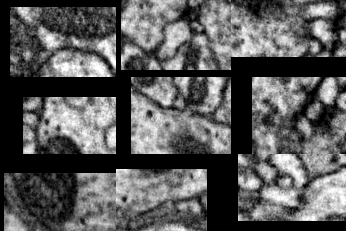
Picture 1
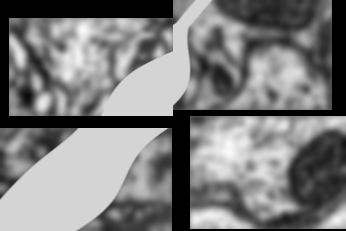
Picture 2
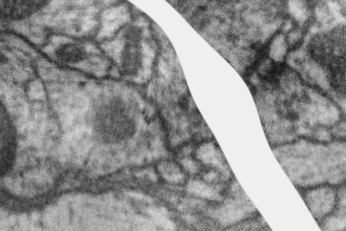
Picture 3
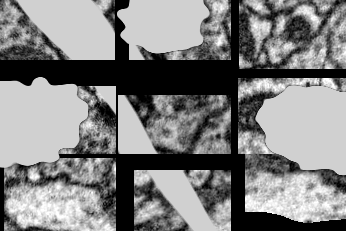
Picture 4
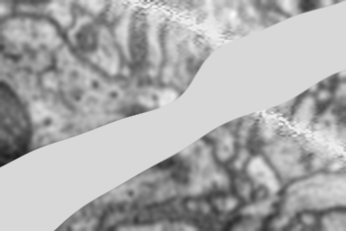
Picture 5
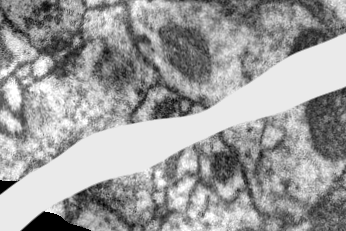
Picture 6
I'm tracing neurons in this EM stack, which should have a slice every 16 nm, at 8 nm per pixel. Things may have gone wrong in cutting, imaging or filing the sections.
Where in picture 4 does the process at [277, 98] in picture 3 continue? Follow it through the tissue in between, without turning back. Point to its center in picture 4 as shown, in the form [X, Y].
[99, 148]

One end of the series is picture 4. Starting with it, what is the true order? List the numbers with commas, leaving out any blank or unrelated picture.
4, 6, 3, 1, 5, 2

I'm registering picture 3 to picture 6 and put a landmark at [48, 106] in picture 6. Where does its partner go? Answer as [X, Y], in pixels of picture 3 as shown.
[259, 14]

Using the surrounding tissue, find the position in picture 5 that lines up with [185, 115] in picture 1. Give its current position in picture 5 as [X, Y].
[132, 85]

